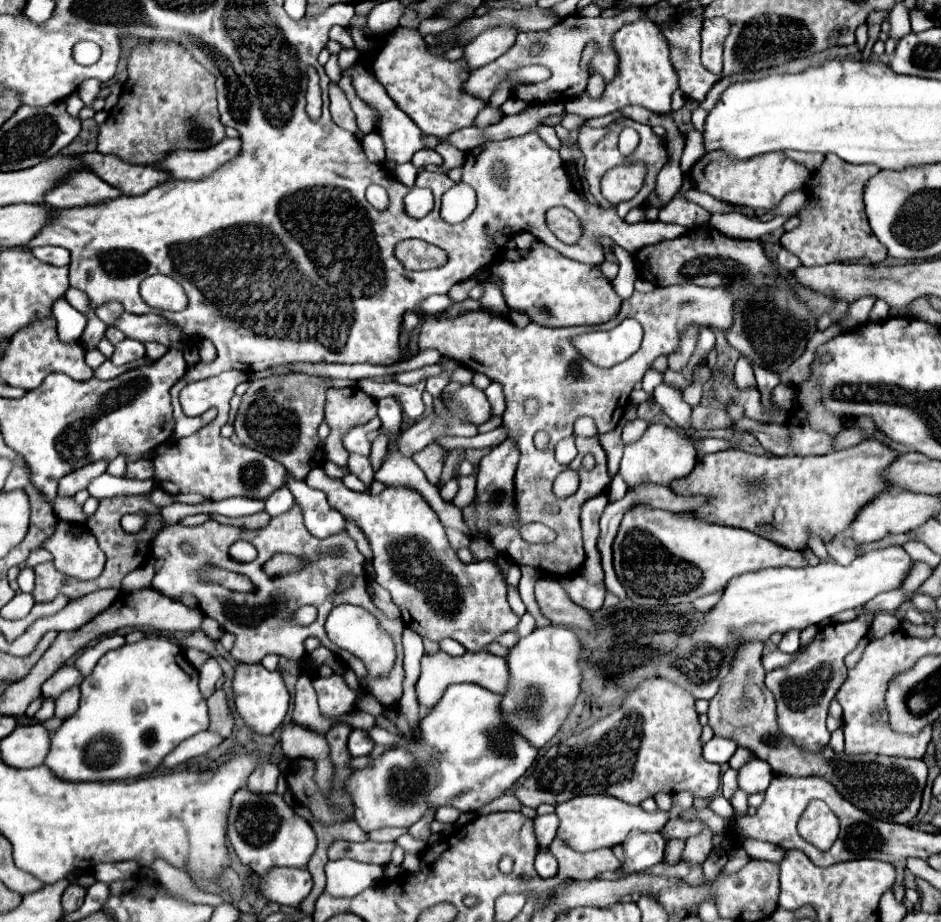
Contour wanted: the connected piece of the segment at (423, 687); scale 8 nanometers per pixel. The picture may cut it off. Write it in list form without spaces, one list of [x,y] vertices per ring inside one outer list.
[[[436,652],[436,654],[424,654],[422,658],[422,674],[416,682],[416,696],[418,702],[426,708],[436,706],[436,702],[440,700],[440,696],[444,694],[444,688],[448,688],[448,684],[458,684],[458,682],[472,682],[472,684],[480,684],[492,692],[504,694],[508,688],[508,666],[506,660],[500,656],[494,656],[490,652],[466,652],[464,656],[452,658],[444,652]]]

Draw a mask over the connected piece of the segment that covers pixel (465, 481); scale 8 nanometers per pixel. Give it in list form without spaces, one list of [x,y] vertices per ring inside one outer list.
[[[470,474],[470,476],[458,476],[458,482],[460,482],[460,492],[456,494],[454,498],[454,504],[458,508],[464,508],[468,504],[472,504],[472,500],[476,500],[476,474]]]

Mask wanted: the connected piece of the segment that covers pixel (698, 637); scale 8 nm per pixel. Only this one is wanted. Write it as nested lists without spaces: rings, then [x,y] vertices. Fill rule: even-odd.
[[[900,546],[868,552],[858,556],[850,566],[840,566],[834,560],[806,568],[766,568],[736,576],[728,582],[720,602],[708,612],[704,626],[692,636],[682,636],[676,650],[664,654],[658,664],[658,676],[672,680],[692,692],[696,698],[710,700],[720,682],[730,670],[730,662],[744,640],[766,642],[774,632],[820,624],[838,612],[864,606],[882,592],[900,588],[912,570],[912,558]]]

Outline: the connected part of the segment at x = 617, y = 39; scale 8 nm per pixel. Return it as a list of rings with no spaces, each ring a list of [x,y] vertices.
[[[634,22],[626,24],[614,36],[614,48],[620,56],[618,76],[606,84],[602,98],[590,98],[586,92],[566,102],[566,112],[578,114],[582,118],[598,118],[612,114],[624,106],[642,106],[656,114],[668,114],[672,94],[678,88],[676,72],[668,58],[668,44],[662,32],[652,22]]]

